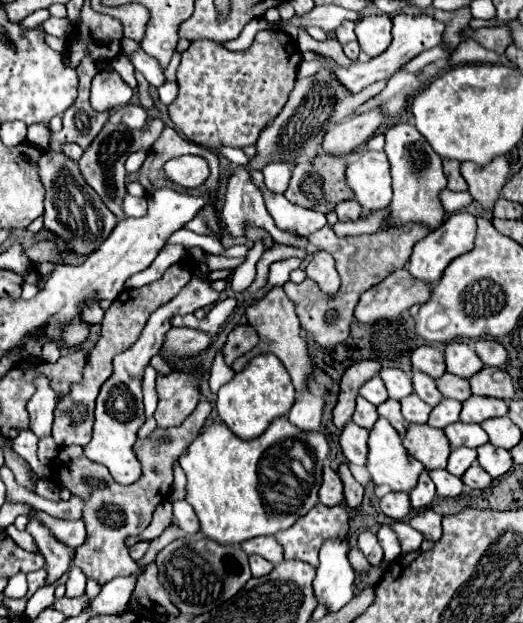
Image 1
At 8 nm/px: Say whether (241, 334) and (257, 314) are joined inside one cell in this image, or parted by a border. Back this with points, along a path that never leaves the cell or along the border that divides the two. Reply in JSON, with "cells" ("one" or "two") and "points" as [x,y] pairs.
{"cells":"two","points":[[231,366],[238,357],[245,355],[257,345],[257,331],[252,325],[248,324]]}

